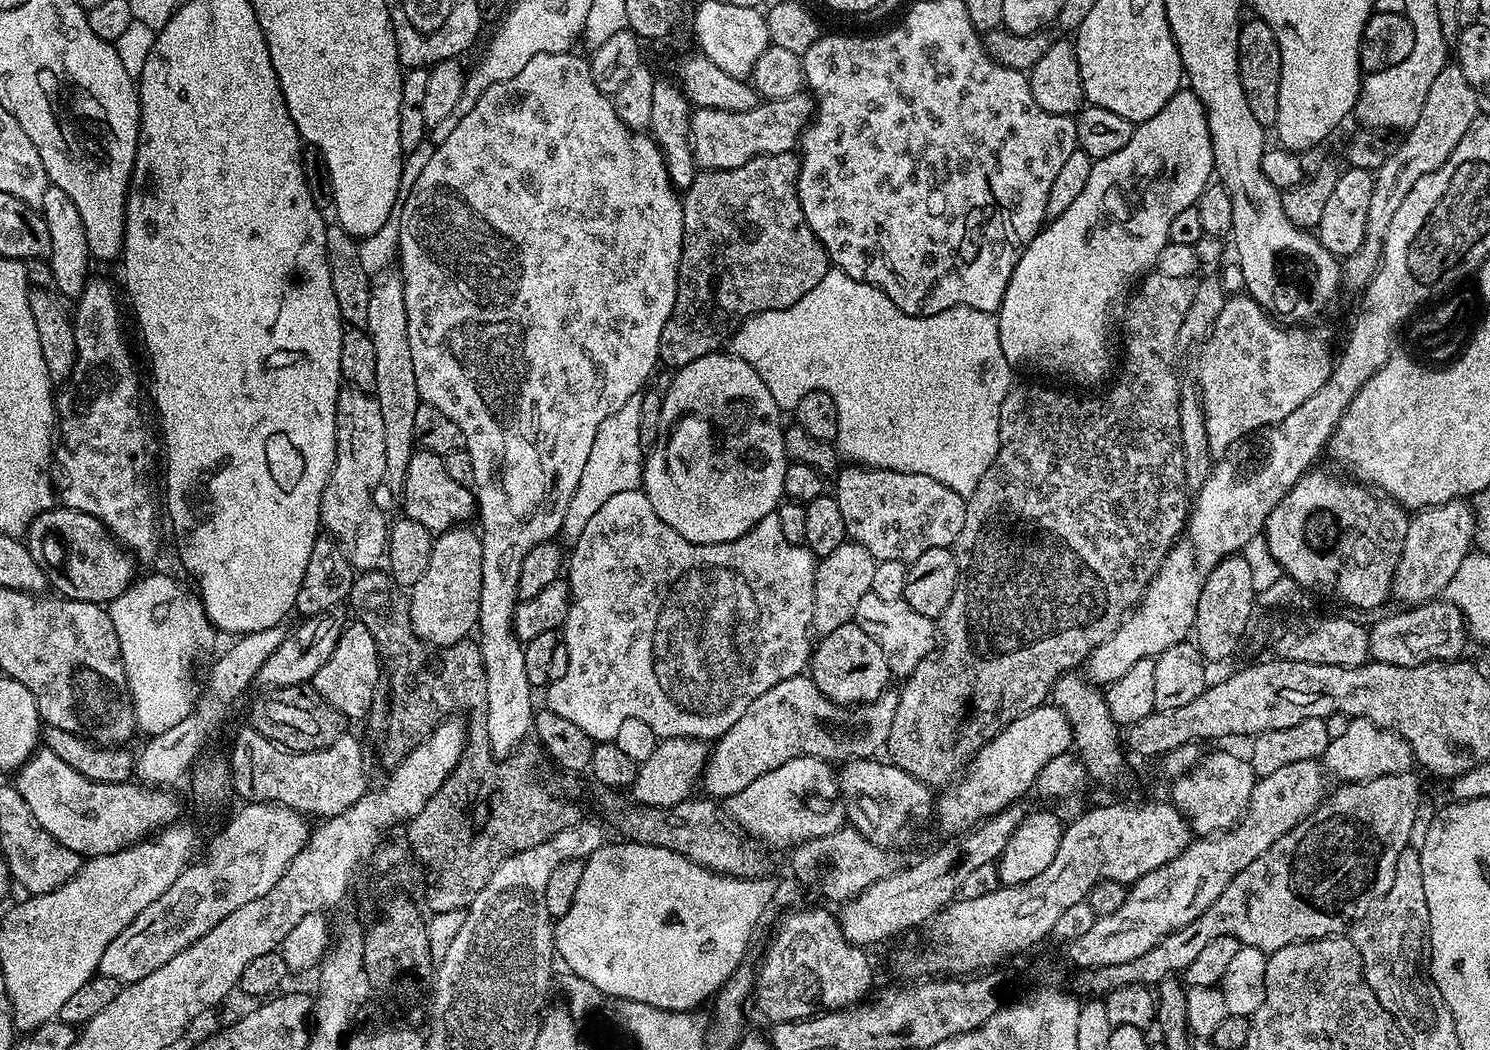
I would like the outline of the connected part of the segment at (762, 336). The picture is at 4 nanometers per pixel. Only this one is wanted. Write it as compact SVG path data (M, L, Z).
M830 270L826 278L822 278L822 282L818 282L818 286L810 290L810 294L798 298L794 306L782 310L757 312L755 316L742 321L732 334L730 352L731 355L742 358L742 362L754 366L754 370L758 370L758 378L766 382L766 390L770 390L770 394L777 398L788 395L789 401L795 402L814 388L830 394L830 398L834 398L834 406L838 406L838 434L834 444L839 455L843 459L845 456L848 459L845 461L853 465L926 474L930 478L942 481L946 486L950 486L950 490L967 498L972 495L982 474L986 474L1000 449L1000 411L1006 394L1014 387L1012 380L1014 369L1006 362L1006 354L1002 354L1002 342L998 338L998 320L993 313L973 308L947 308L933 316L911 316L898 310L898 306L890 302L890 298L881 288L875 288L866 282L858 282L845 272Z

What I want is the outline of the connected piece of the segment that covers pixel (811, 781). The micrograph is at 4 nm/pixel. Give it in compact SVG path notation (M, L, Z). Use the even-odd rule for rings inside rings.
M817 756L790 758L790 762L782 762L782 766L762 774L762 778L754 778L754 782L746 786L746 790L727 797L727 819L739 831L769 849L784 847L787 849L789 846L803 844L806 840L817 840L823 836L829 836L831 832L838 831L846 824L844 799L840 793L837 773L832 768L833 765L829 761L820 760Z

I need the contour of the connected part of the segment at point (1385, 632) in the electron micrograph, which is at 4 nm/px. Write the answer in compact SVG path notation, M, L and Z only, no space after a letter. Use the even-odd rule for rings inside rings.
M1443 598L1405 607L1404 612L1392 612L1368 628L1368 655L1377 664L1418 666L1432 660L1454 660L1465 655L1464 643L1470 633L1464 615Z

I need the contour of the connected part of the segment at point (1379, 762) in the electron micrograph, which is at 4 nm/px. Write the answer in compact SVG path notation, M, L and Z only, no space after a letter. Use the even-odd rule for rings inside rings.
M1352 718L1349 719L1346 730L1340 738L1329 740L1322 764L1331 775L1333 772L1337 776L1337 781L1355 782L1382 778L1386 774L1407 772L1413 767L1414 757L1408 743L1392 729L1380 728L1369 720Z

